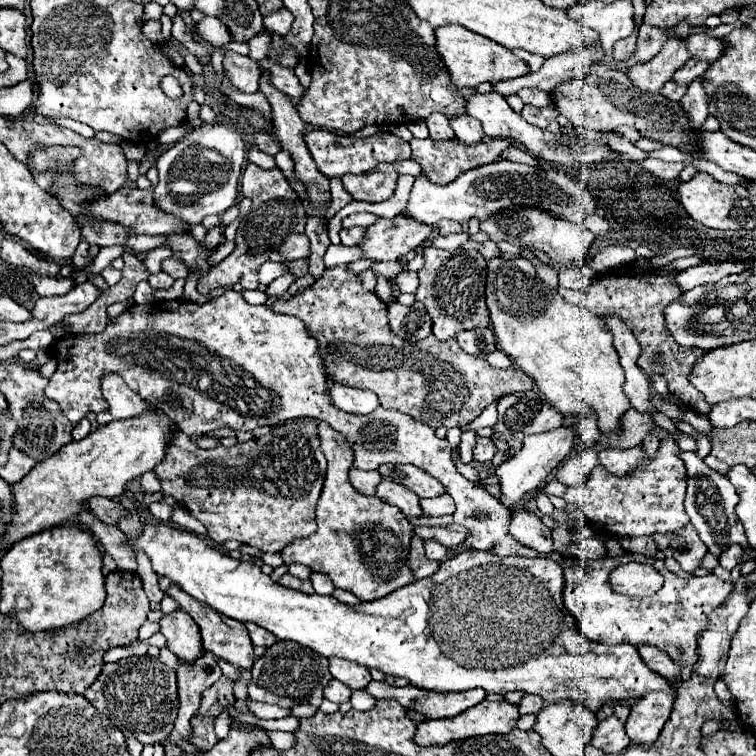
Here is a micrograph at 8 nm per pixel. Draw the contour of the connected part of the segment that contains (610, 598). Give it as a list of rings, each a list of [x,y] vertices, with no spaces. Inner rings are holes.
[[[547,553],[545,557],[557,561],[565,571],[565,607],[577,617],[577,627],[581,633],[605,645],[629,643],[629,645],[653,645],[665,651],[679,667],[693,667],[697,663],[697,635],[707,625],[707,615],[717,609],[733,591],[731,583],[721,581],[715,575],[681,579],[667,571],[663,561],[655,559],[657,571],[665,577],[665,585],[653,597],[629,599],[611,591],[609,573],[621,563],[629,561],[629,555],[621,557],[601,557],[595,561],[581,557],[561,557],[557,553]]]

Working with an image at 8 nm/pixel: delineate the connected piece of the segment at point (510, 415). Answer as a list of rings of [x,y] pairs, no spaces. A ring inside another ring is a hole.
[[[531,389],[527,393],[511,393],[499,399],[497,403],[497,411],[499,411],[499,421],[493,427],[493,443],[497,445],[497,453],[493,457],[493,467],[501,465],[503,461],[507,461],[509,457],[513,457],[521,447],[523,447],[523,439],[527,435],[533,433],[545,433],[545,431],[553,431],[557,427],[563,425],[563,415],[553,409],[545,397],[541,397],[541,393],[537,393],[537,389]]]

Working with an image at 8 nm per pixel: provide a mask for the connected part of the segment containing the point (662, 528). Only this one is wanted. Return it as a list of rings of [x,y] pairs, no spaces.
[[[667,437],[661,441],[657,457],[645,465],[645,469],[635,471],[629,477],[615,477],[603,467],[595,467],[585,481],[581,499],[577,501],[579,511],[587,515],[589,527],[595,533],[621,537],[639,537],[653,533],[667,533],[685,527],[685,489],[687,471],[683,459],[677,455],[679,445]]]

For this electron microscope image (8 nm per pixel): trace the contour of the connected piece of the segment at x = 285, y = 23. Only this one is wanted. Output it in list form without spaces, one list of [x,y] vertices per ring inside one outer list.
[[[285,7],[281,11],[277,11],[275,15],[265,17],[265,29],[279,33],[279,35],[287,35],[291,29],[291,23],[293,23],[293,15]]]

